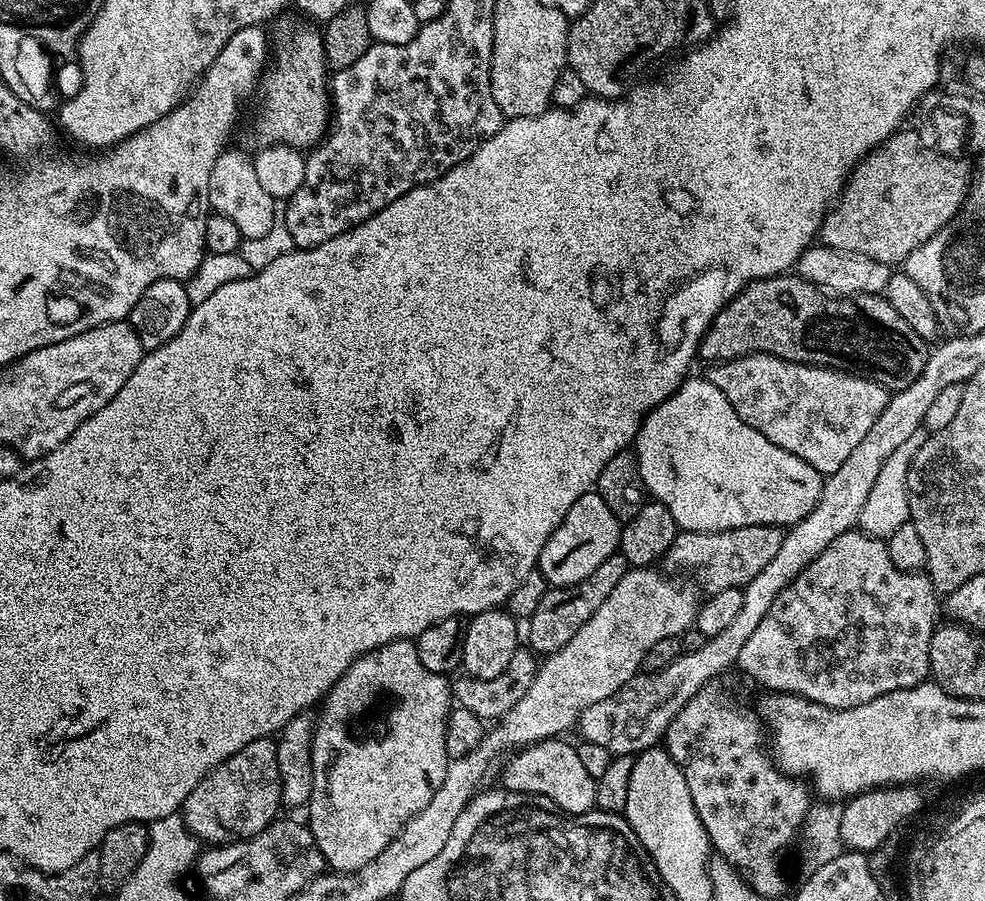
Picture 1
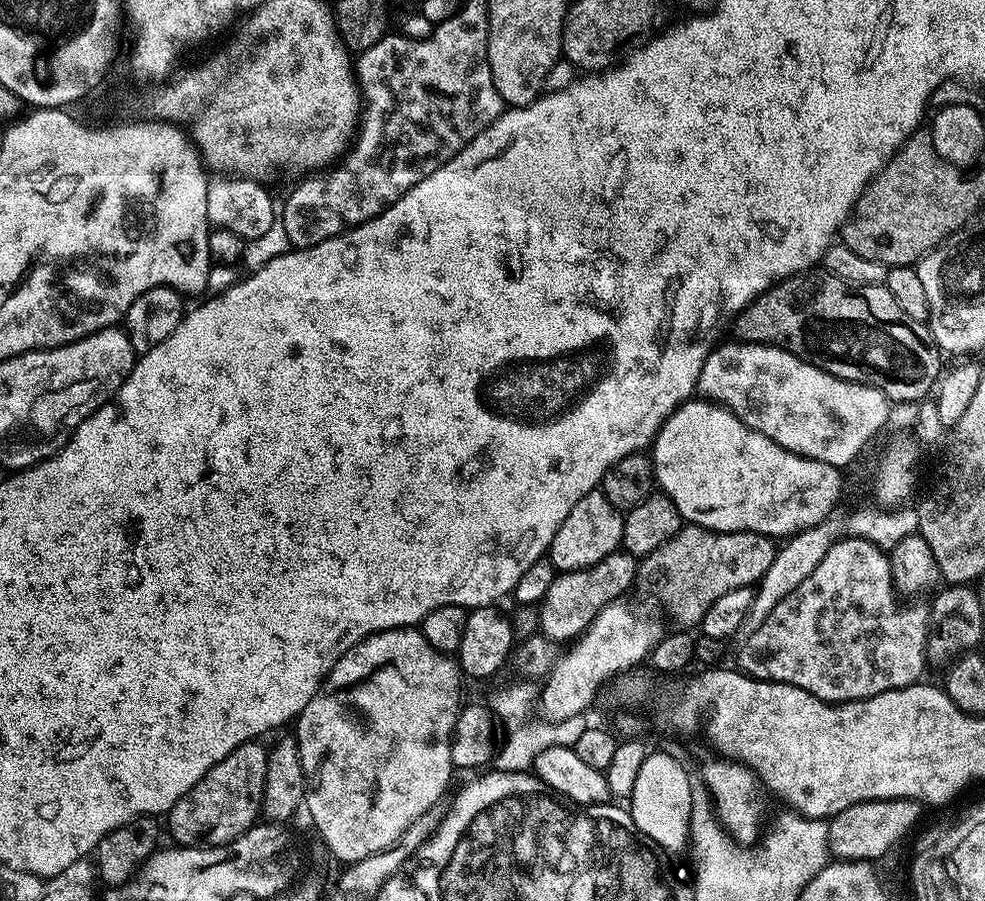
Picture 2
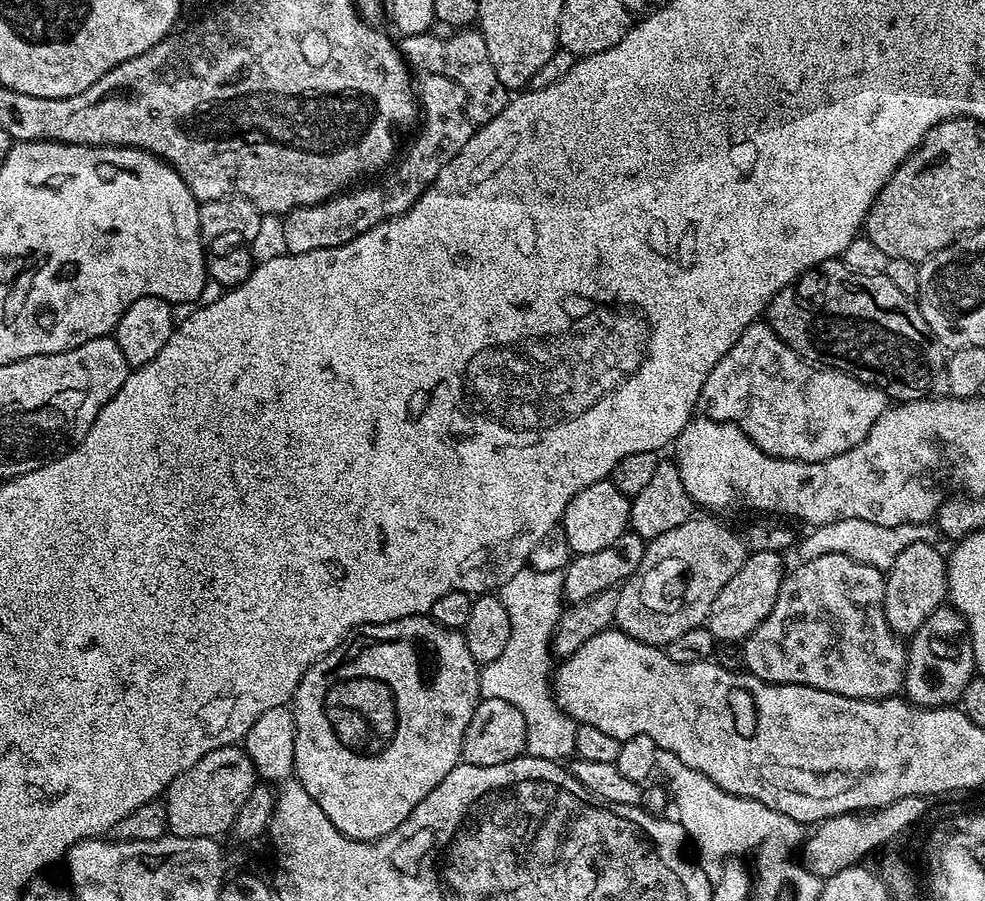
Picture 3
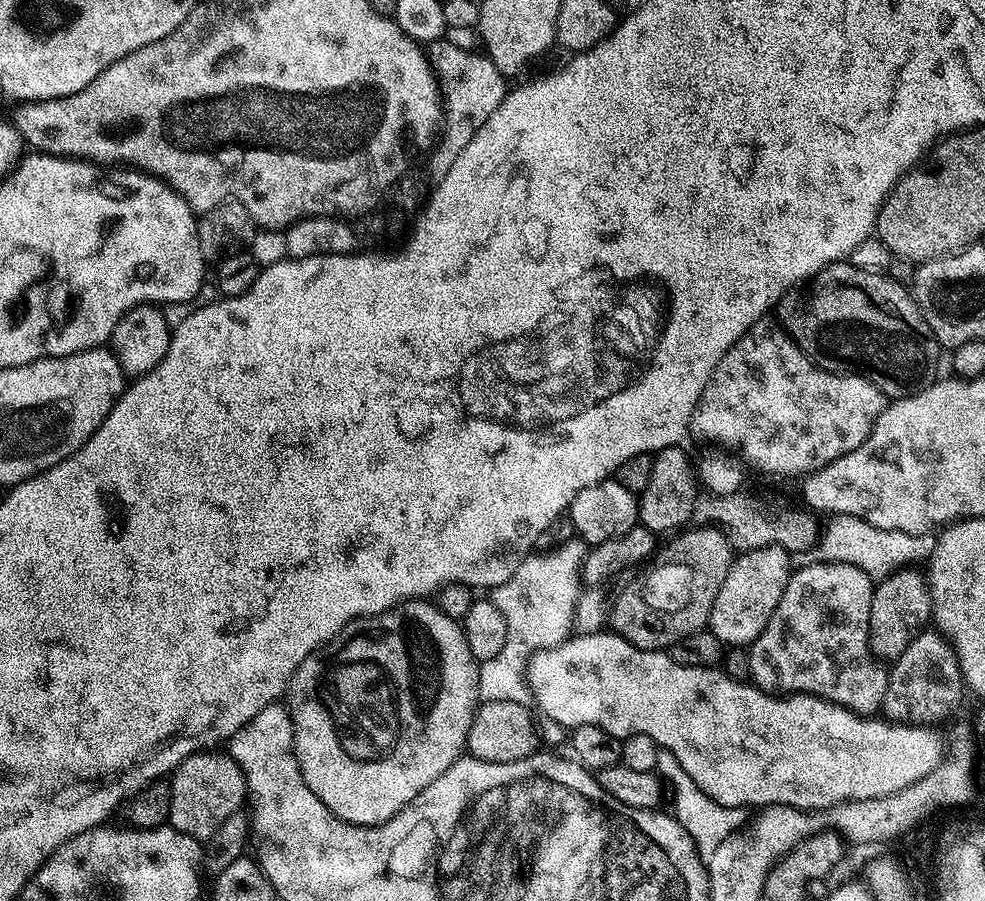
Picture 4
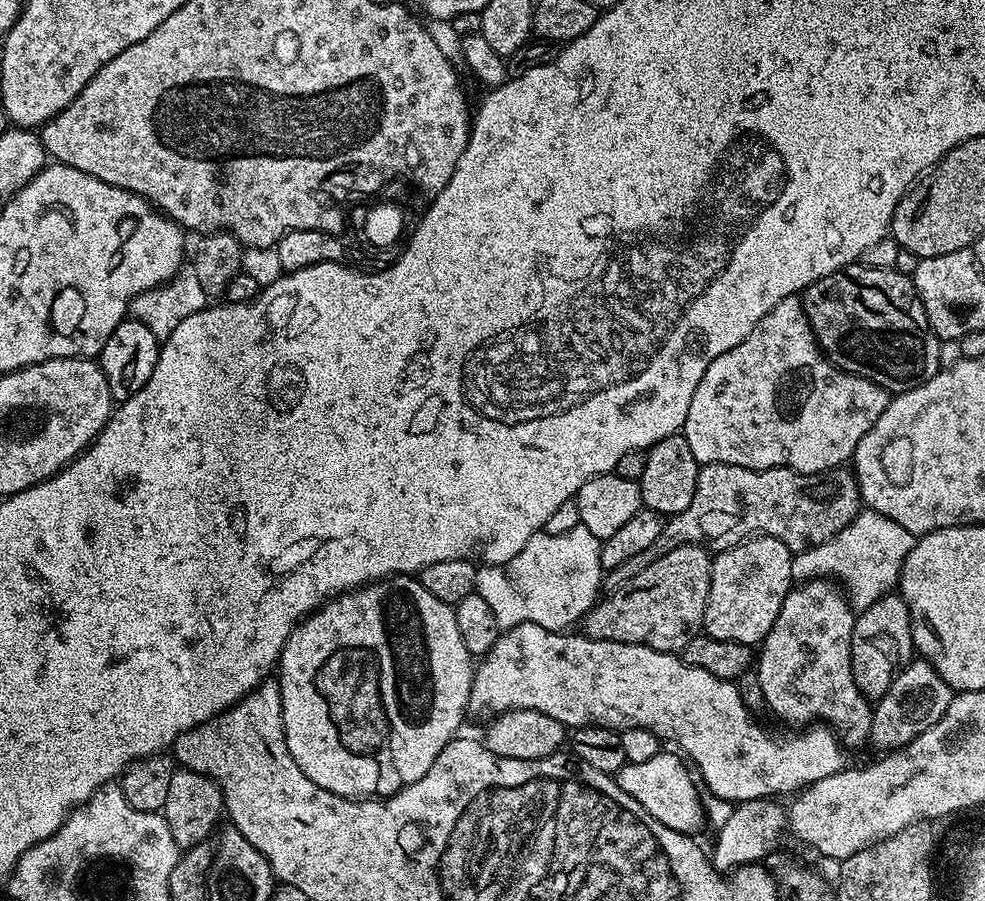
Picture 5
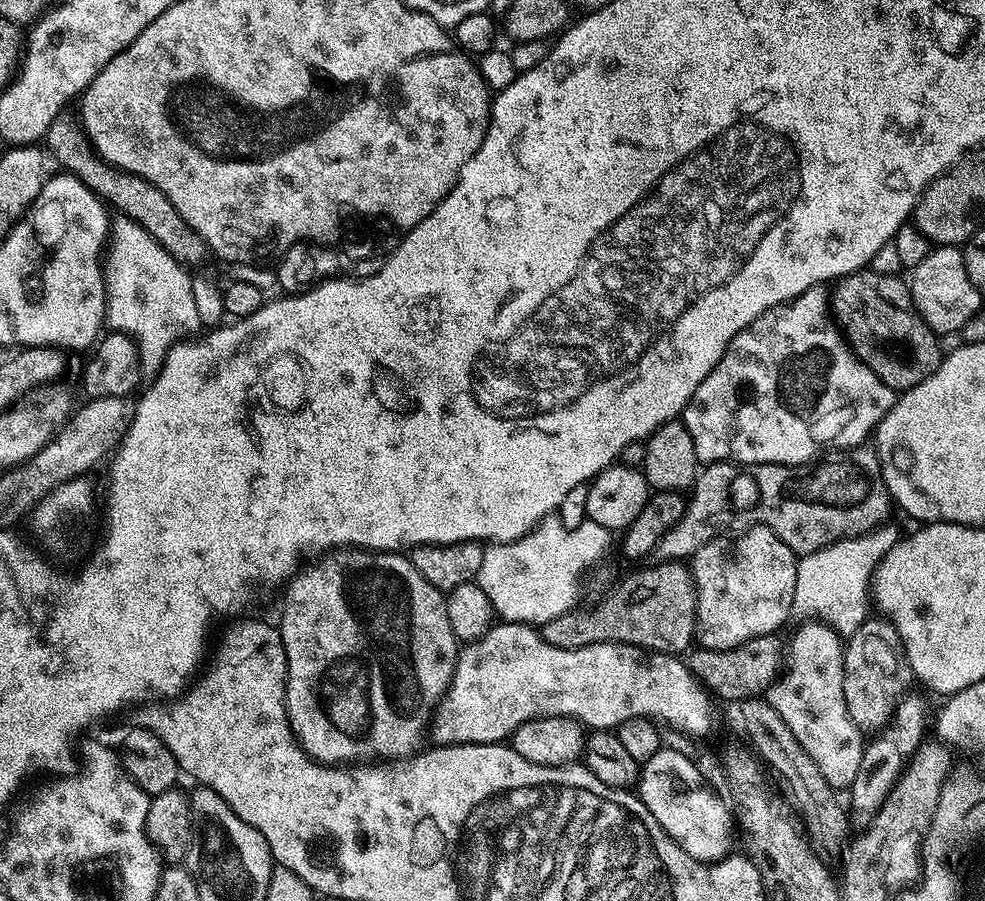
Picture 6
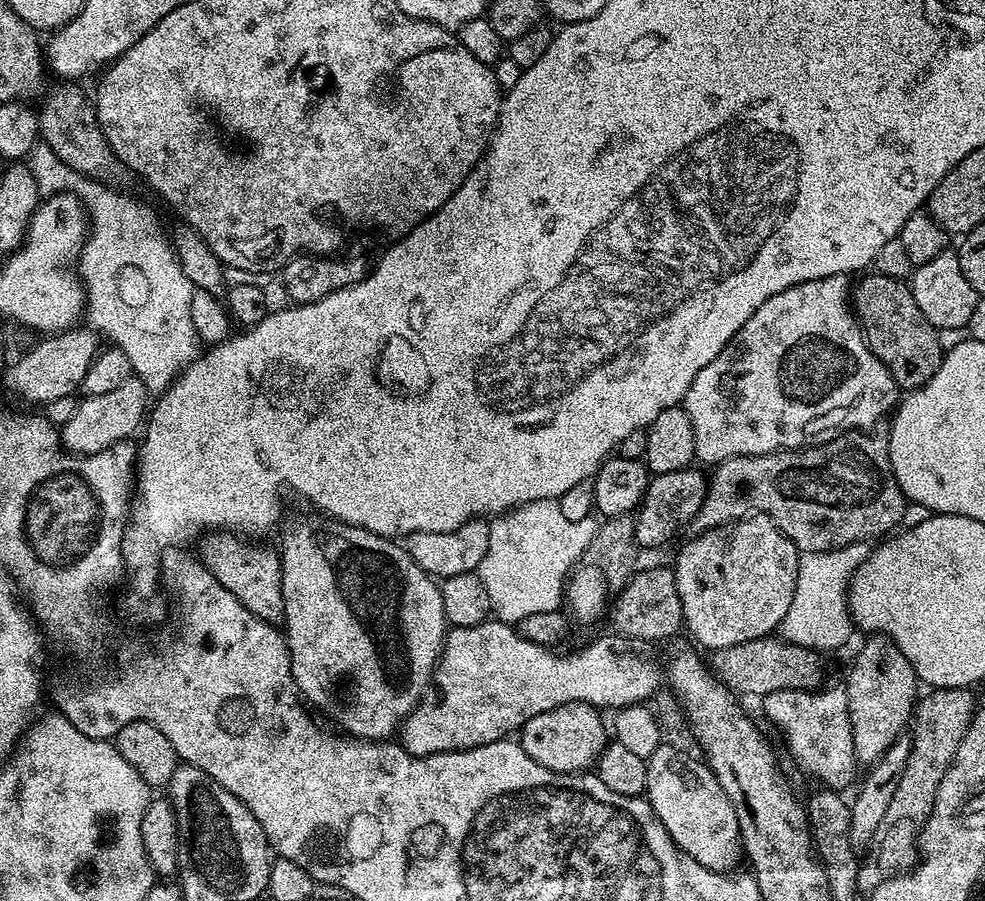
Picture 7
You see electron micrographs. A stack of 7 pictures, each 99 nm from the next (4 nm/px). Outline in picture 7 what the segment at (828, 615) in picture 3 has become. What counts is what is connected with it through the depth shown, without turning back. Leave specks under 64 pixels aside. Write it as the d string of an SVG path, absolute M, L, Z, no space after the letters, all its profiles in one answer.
M828 687L819 690L783 688L771 692L762 697L762 710L764 706L769 722L784 735L789 754L806 775L813 776L817 785L844 790L852 779L857 779L858 771L848 713L848 693L843 687Z

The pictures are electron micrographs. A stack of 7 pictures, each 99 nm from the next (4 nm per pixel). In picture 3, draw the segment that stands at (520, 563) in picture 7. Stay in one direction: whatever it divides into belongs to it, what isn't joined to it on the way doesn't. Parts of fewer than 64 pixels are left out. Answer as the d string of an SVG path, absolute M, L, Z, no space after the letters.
M526 566L498 589L498 595L502 606L506 606L506 614L510 614L510 638L506 650L494 662L480 668L481 697L502 698L502 702L510 702L522 714L526 720L527 755L567 761L574 753L577 723L557 706L552 695L550 668L548 672L552 633L566 607L563 571L535 572Z

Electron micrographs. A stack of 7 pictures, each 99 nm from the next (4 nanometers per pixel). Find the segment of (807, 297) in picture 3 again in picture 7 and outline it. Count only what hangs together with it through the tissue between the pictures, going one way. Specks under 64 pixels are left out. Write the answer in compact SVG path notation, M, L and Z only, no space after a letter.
M879 274L861 275L850 292L852 311L864 331L868 349L890 370L897 389L915 390L922 388L938 370L945 351L939 346L939 331L918 310L911 287L903 280L886 278Z

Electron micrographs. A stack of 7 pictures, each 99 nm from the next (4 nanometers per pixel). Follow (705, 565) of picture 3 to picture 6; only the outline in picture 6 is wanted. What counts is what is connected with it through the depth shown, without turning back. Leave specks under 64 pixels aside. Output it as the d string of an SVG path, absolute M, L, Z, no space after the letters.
M668 560L665 564L641 567L641 572L625 578L616 584L597 604L577 606L550 618L542 626L546 642L559 648L581 648L595 644L632 644L635 648L646 648L649 652L684 654L693 647L696 634L696 579L691 567L679 560Z

